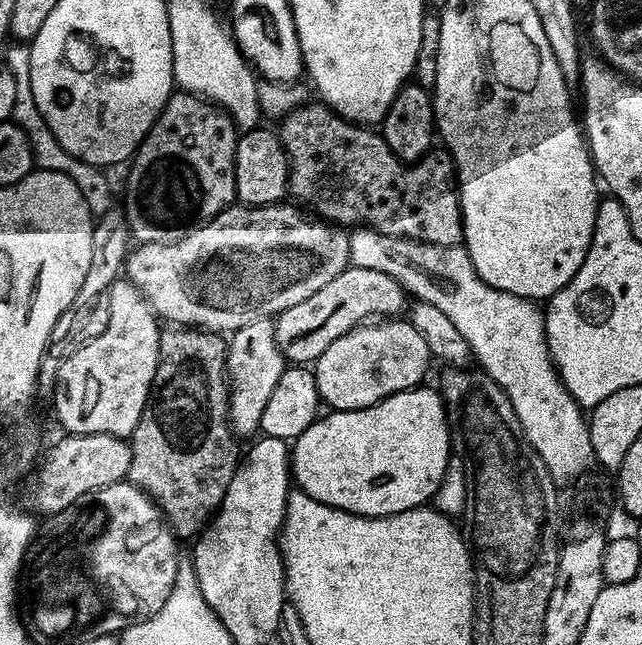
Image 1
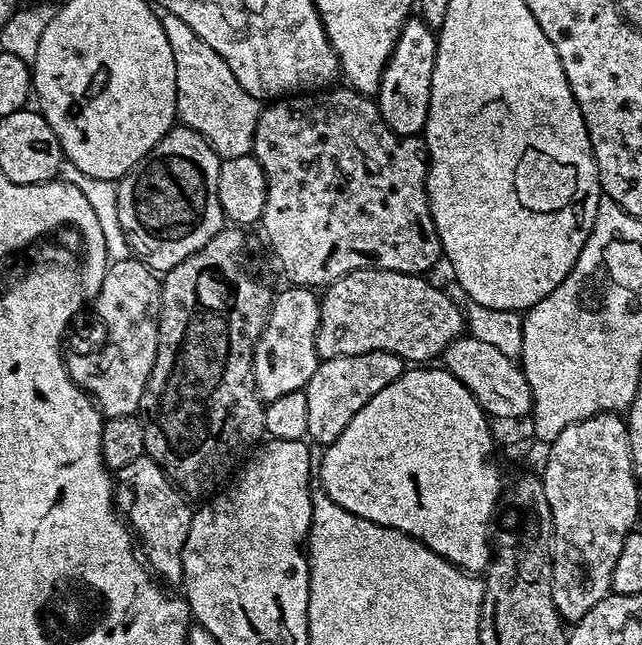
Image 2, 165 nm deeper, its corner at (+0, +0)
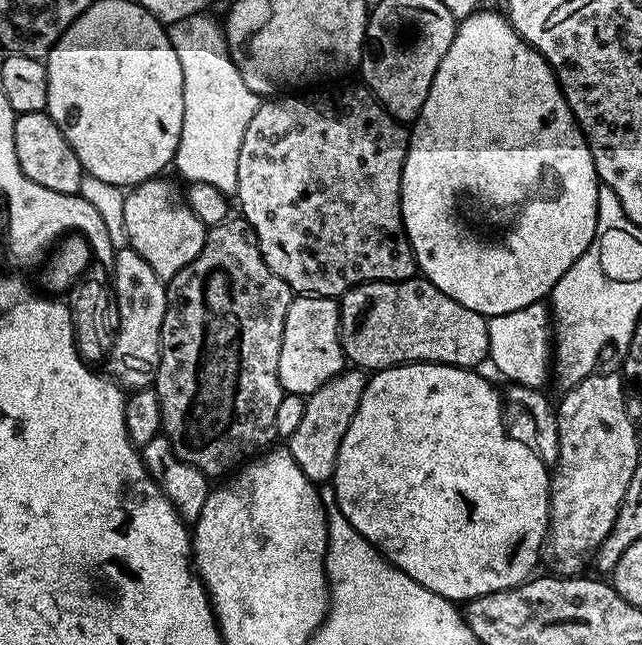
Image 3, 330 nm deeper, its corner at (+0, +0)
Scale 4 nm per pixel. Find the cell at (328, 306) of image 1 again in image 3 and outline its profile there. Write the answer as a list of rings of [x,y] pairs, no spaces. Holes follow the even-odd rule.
[[[423,278],[372,280],[339,297],[340,345],[347,363],[375,374],[400,364],[449,364],[475,369],[489,359],[489,317],[466,310]]]

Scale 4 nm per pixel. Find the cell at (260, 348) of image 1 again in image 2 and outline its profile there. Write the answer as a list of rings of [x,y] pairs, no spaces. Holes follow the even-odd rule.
[[[287,286],[272,298],[272,309],[256,343],[252,369],[261,400],[282,398],[282,394],[299,392],[308,387],[321,359],[316,353],[316,335],[320,321],[320,296],[308,286]]]

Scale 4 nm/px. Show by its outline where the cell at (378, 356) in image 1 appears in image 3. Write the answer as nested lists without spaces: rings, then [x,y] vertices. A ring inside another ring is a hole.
[[[345,370],[327,380],[318,391],[305,399],[306,414],[302,414],[298,430],[294,430],[294,434],[287,437],[286,447],[294,462],[302,466],[302,474],[306,474],[306,478],[314,482],[331,481],[342,438],[358,410],[358,402],[362,402],[365,383],[366,376],[363,371]]]

